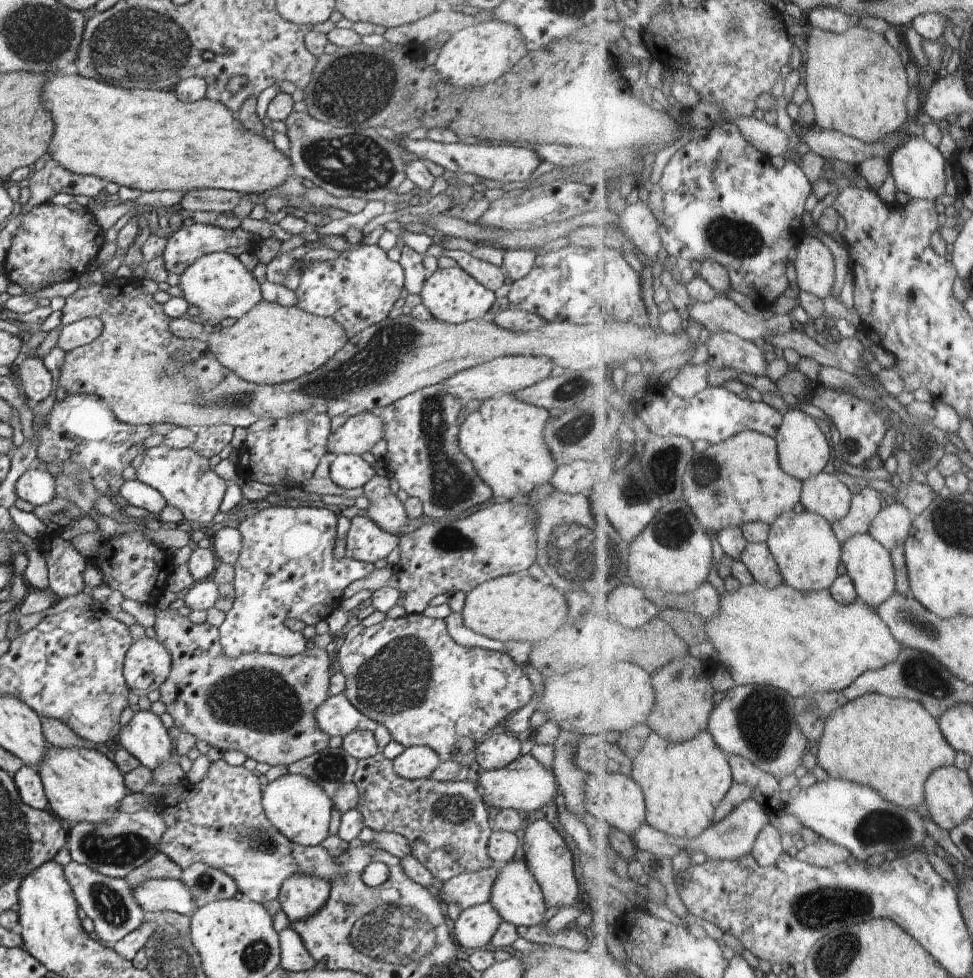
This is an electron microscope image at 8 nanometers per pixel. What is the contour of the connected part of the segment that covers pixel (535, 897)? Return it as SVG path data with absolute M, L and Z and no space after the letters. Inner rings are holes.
M512 860L498 866L499 873L493 882L490 904L504 921L517 926L537 925L544 923L542 918L547 908L542 889L534 875L529 871L524 860Z

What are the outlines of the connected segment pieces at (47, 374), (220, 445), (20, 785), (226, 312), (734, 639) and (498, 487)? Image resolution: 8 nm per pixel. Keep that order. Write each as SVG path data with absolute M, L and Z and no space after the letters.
M27 357L13 370L20 377L27 398L35 404L42 402L52 392L52 373L38 357Z
M229 424L206 425L196 428L197 439L190 448L210 459L215 454L220 454L226 445L230 445L233 432L234 427Z
M23 764L13 776L13 779L21 800L28 806L39 811L49 808L49 800L46 798L40 775L34 766Z
M217 252L202 255L186 268L181 274L179 288L189 304L198 310L194 319L215 326L224 318L239 319L263 299L258 277L259 273L248 270L236 255Z
M758 580L754 584L742 584L737 591L726 591L723 594L720 612L707 620L707 631L710 641L717 649L716 661L730 670L736 681L736 685L770 684L787 690L795 697L805 695L806 692L844 690L844 688L848 688L863 672L879 669L890 664L890 662L894 662L903 651L903 648L906 647L894 636L889 624L875 611L875 608L863 600L853 605L844 605L834 596L830 589L823 591L805 591L793 587L790 584L782 585L777 589L771 589Z
M503 394L482 401L480 408L460 424L460 450L471 460L498 502L527 496L534 487L548 483L557 469L558 464L543 441L548 411L519 399L516 394Z

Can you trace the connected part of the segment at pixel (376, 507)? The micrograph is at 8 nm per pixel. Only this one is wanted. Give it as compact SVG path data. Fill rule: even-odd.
M374 475L364 486L364 495L370 500L368 516L388 532L400 535L409 516L403 502L390 492L389 476Z

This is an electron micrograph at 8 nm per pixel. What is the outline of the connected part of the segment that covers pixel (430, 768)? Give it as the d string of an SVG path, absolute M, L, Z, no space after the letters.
M414 745L406 747L404 752L393 760L393 769L398 776L411 781L428 779L441 761L438 753L429 746Z

